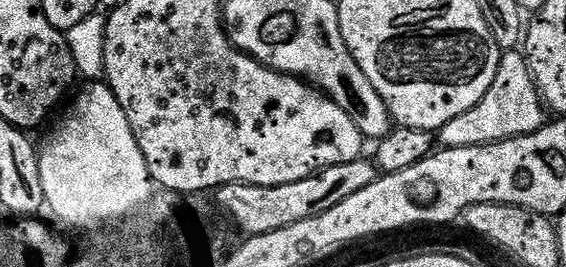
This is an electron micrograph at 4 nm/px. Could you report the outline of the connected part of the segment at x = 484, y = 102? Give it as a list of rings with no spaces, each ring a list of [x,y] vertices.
[[[513,48],[501,53],[494,80],[490,80],[490,88],[482,92],[478,104],[466,108],[466,112],[446,120],[446,124],[440,126],[440,146],[469,146],[497,142],[503,138],[529,134],[544,125],[546,107],[536,83],[532,81],[532,74],[528,71],[528,59],[523,53],[519,54],[520,52],[519,49]]]

